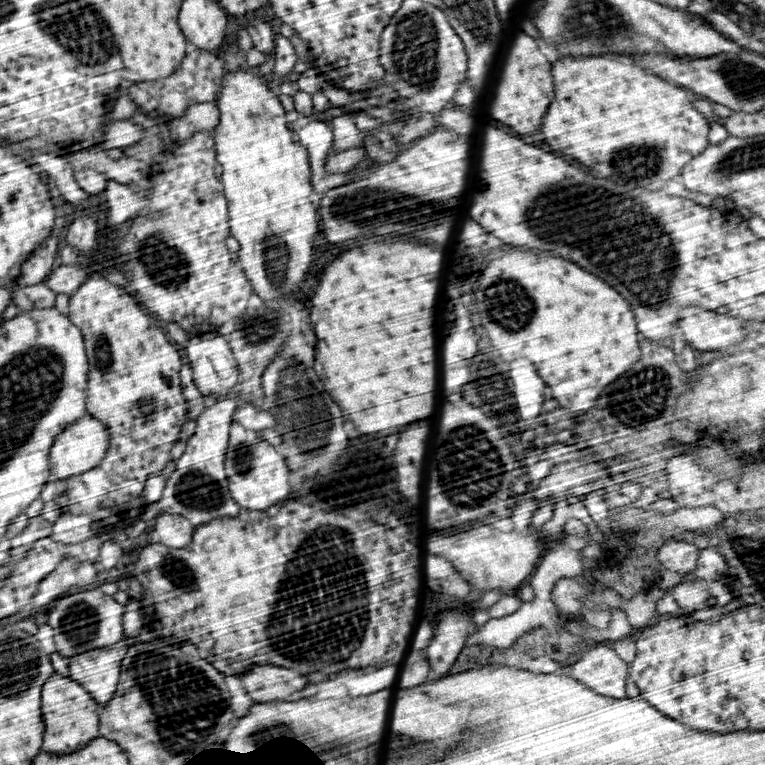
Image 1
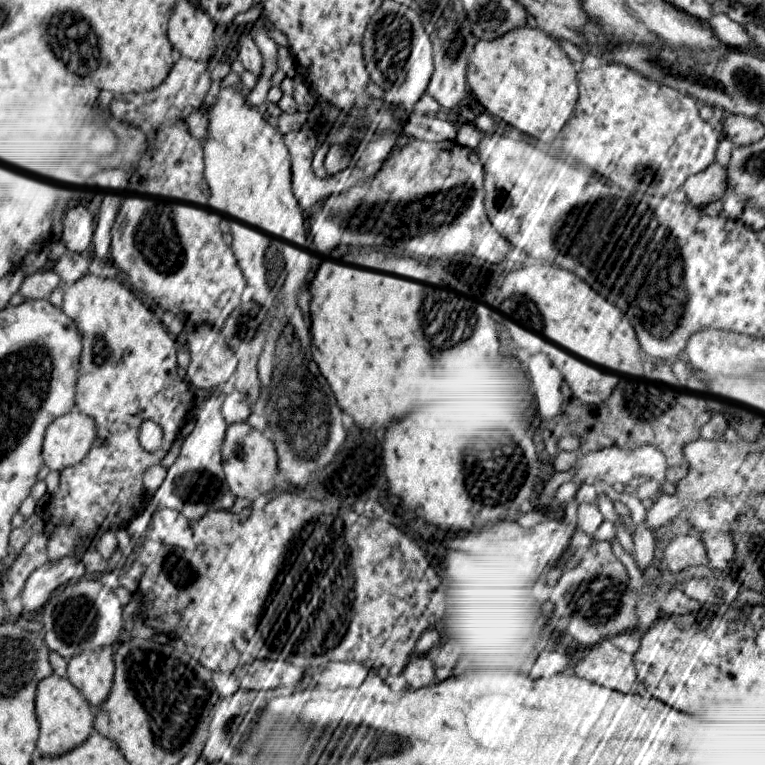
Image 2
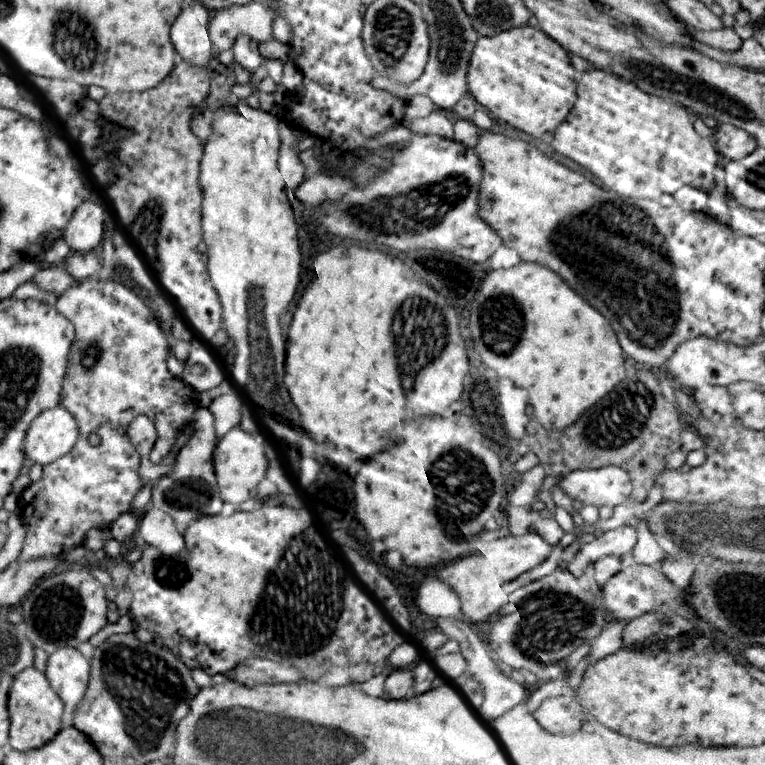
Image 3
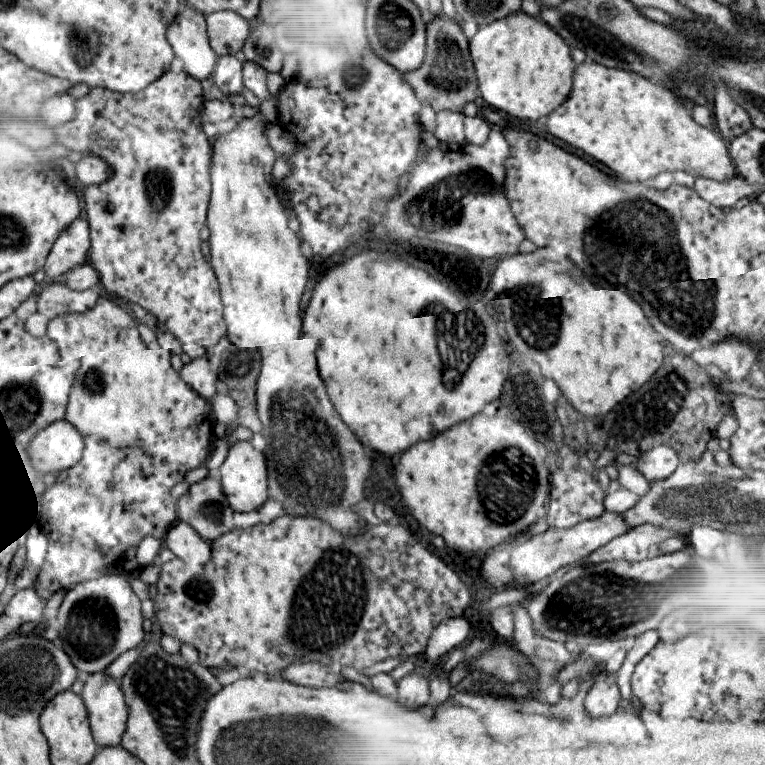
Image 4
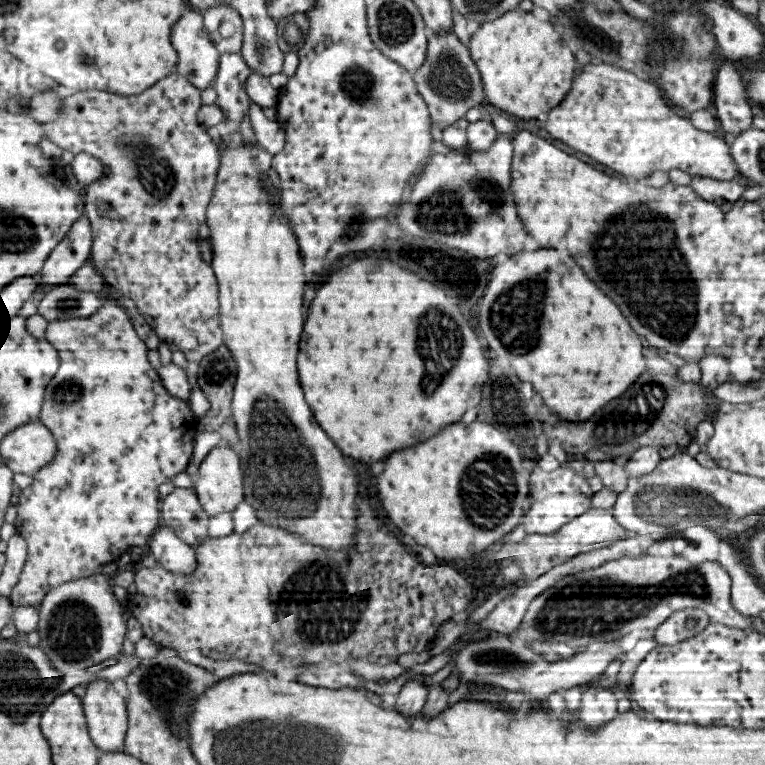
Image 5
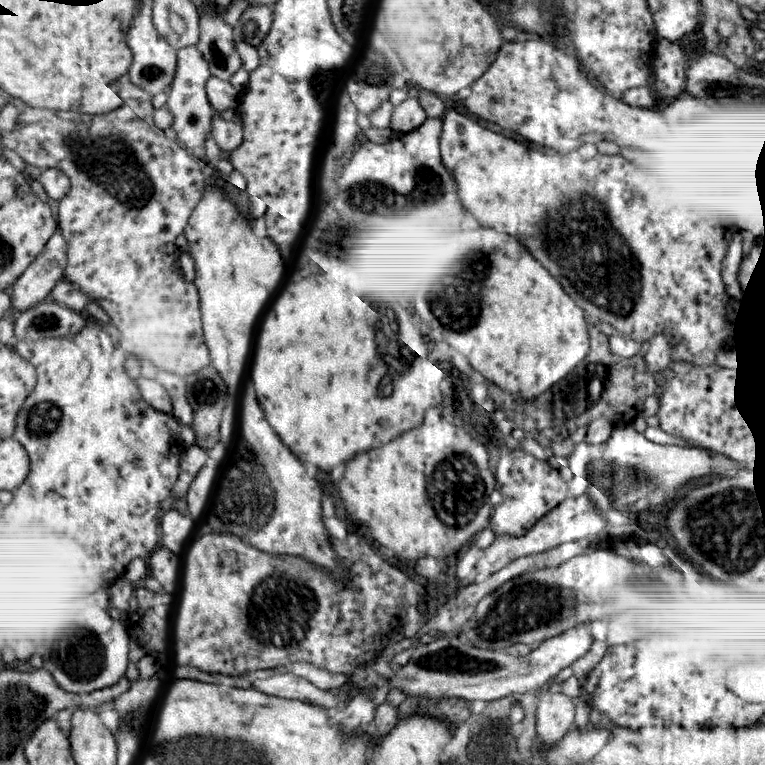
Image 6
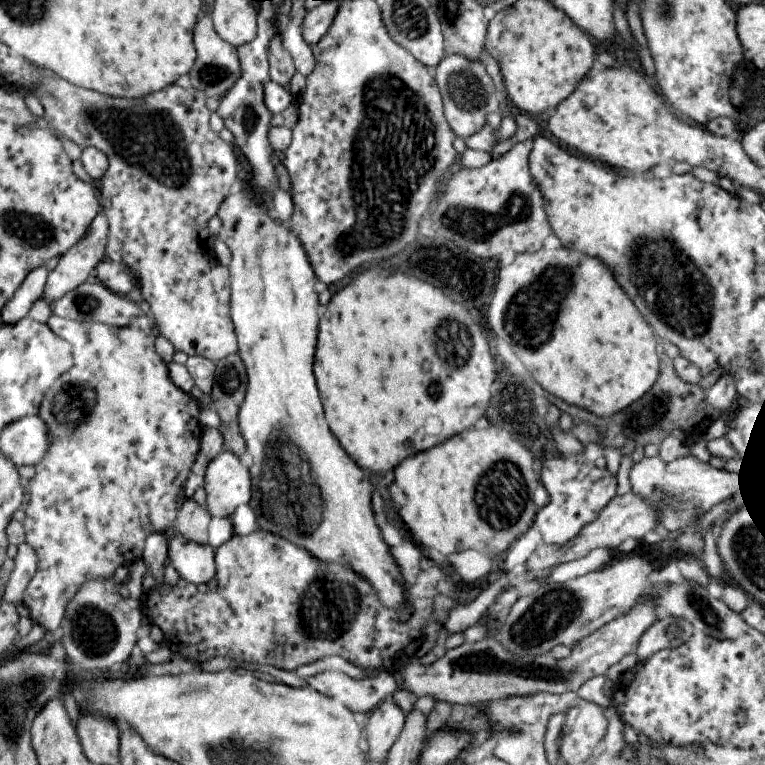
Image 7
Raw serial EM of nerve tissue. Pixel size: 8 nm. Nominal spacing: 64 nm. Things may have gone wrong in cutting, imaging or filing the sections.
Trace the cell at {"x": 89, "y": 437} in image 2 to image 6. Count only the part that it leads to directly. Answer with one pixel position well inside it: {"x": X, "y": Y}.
{"x": 4, "y": 467}

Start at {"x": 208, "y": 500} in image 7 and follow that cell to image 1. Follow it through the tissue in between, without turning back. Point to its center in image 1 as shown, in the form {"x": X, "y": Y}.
{"x": 256, "y": 473}

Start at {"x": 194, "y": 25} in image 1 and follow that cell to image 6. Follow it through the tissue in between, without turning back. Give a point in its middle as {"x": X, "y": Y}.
{"x": 154, "y": 62}

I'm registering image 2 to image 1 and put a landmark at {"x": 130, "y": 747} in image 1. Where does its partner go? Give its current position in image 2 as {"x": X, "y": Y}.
{"x": 122, "y": 742}

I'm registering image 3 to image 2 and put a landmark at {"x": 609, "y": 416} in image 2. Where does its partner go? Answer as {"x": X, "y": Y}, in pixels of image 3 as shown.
{"x": 575, "y": 441}

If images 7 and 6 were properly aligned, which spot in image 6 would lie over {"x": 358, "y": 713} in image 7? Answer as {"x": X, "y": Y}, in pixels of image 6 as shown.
{"x": 322, "y": 718}

